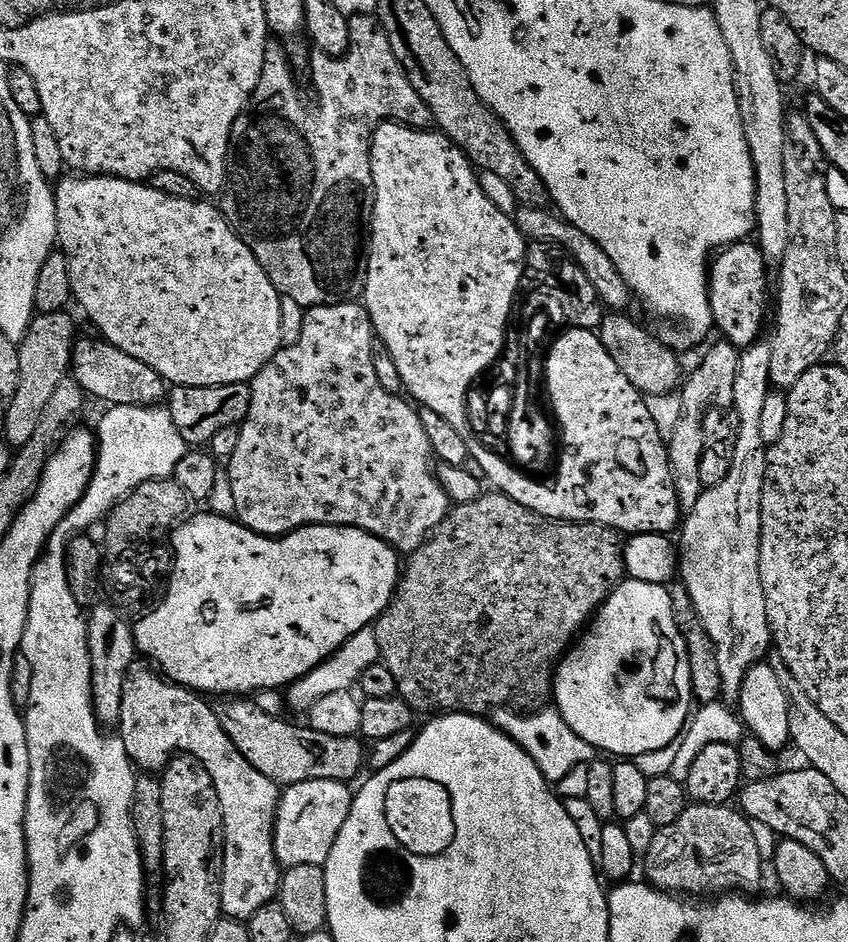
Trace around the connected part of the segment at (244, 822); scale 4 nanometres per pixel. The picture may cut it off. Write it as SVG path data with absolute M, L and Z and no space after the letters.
M134 662L126 670L126 682L122 682L118 735L126 746L126 754L141 773L163 773L177 754L198 758L198 762L210 770L224 819L220 911L227 919L247 922L280 894L282 866L274 850L274 830L282 788L270 782L266 774L258 774L258 770L238 754L238 746L226 738L226 730L222 730L222 722L218 722L215 707L207 702L201 693L164 679L151 663Z

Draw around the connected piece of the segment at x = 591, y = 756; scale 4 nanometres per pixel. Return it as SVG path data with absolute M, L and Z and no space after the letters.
M547 708L531 714L496 709L491 713L490 722L530 754L538 770L542 771L542 776L553 786L562 781L576 766L591 763L595 759L596 750L584 739L578 738L555 709Z

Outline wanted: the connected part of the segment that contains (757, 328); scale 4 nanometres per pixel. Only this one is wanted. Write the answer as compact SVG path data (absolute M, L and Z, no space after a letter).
M741 242L738 244L733 244L732 247L723 249L723 251L721 251L719 255L717 255L715 259L711 261L710 295L712 297L712 318L715 327L718 329L718 332L720 328L721 334L724 335L721 337L723 337L723 339L727 341L727 343L734 345L734 347L738 349L743 350L745 348L749 348L752 344L755 344L757 340L761 339L763 332L760 331L762 331L764 328L764 315L766 315L767 312L769 315L770 312L770 304L768 308L768 272L770 272L770 265L768 265L768 263L765 262L764 255L760 253L760 245L756 242Z

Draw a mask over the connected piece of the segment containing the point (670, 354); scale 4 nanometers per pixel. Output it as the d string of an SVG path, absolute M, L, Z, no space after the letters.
M608 314L601 322L598 335L602 346L606 346L606 354L614 358L618 370L630 378L630 382L645 397L658 394L673 394L681 387L680 360L675 351L664 343L659 335L651 336L636 320L631 320L628 314Z

